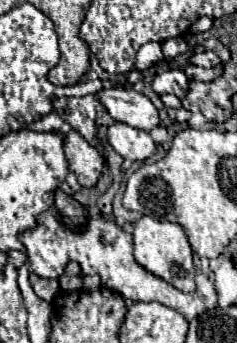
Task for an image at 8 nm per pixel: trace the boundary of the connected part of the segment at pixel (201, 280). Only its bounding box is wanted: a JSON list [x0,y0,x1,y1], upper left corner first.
[19,211,217,321]

